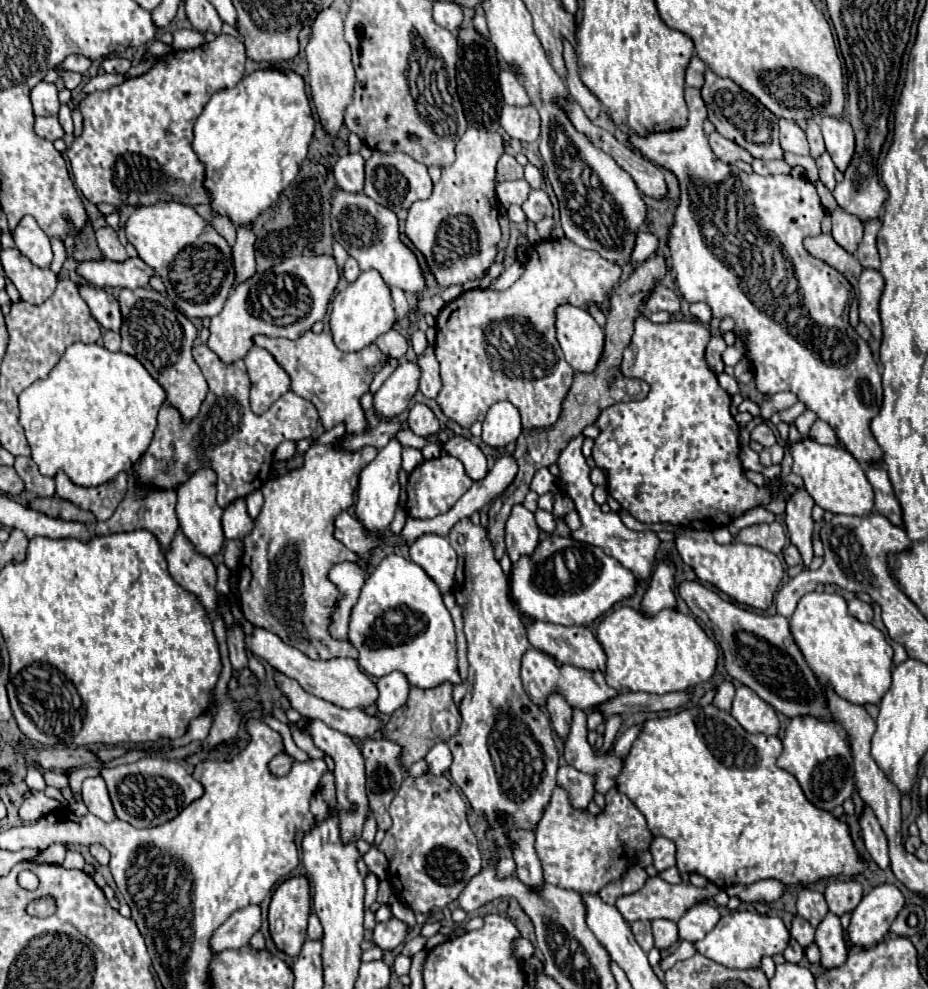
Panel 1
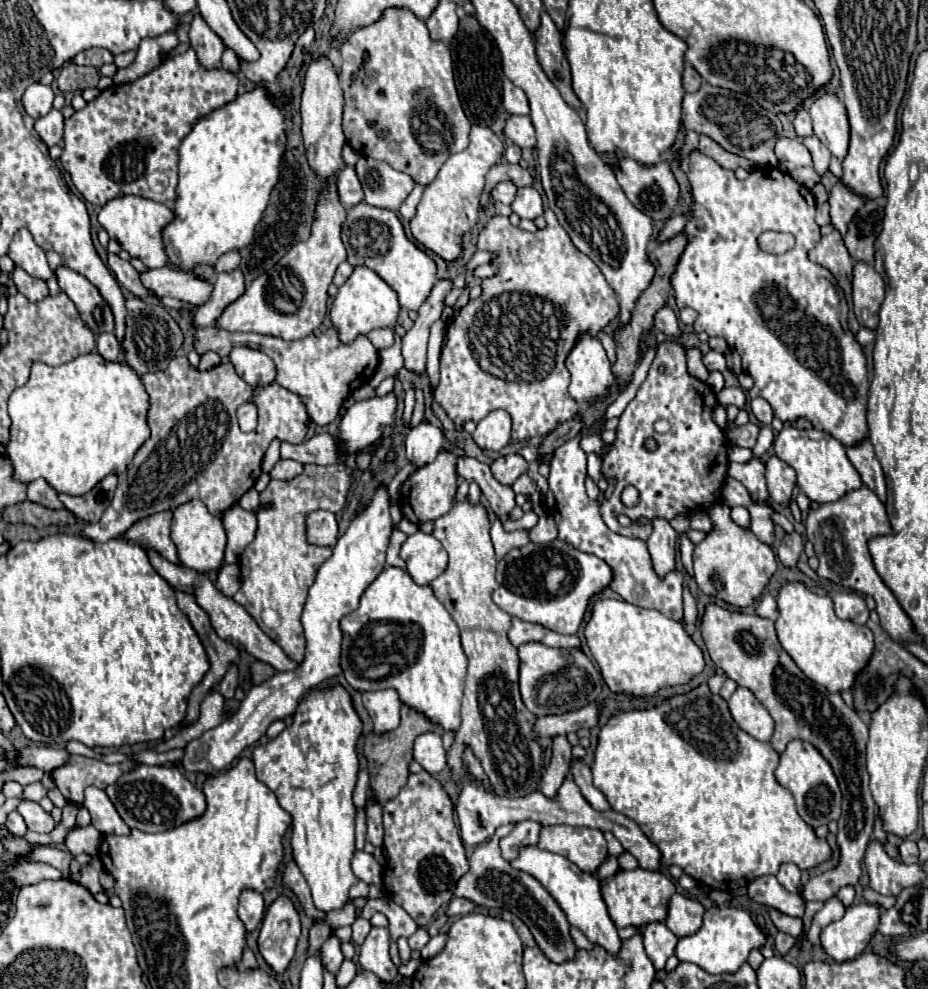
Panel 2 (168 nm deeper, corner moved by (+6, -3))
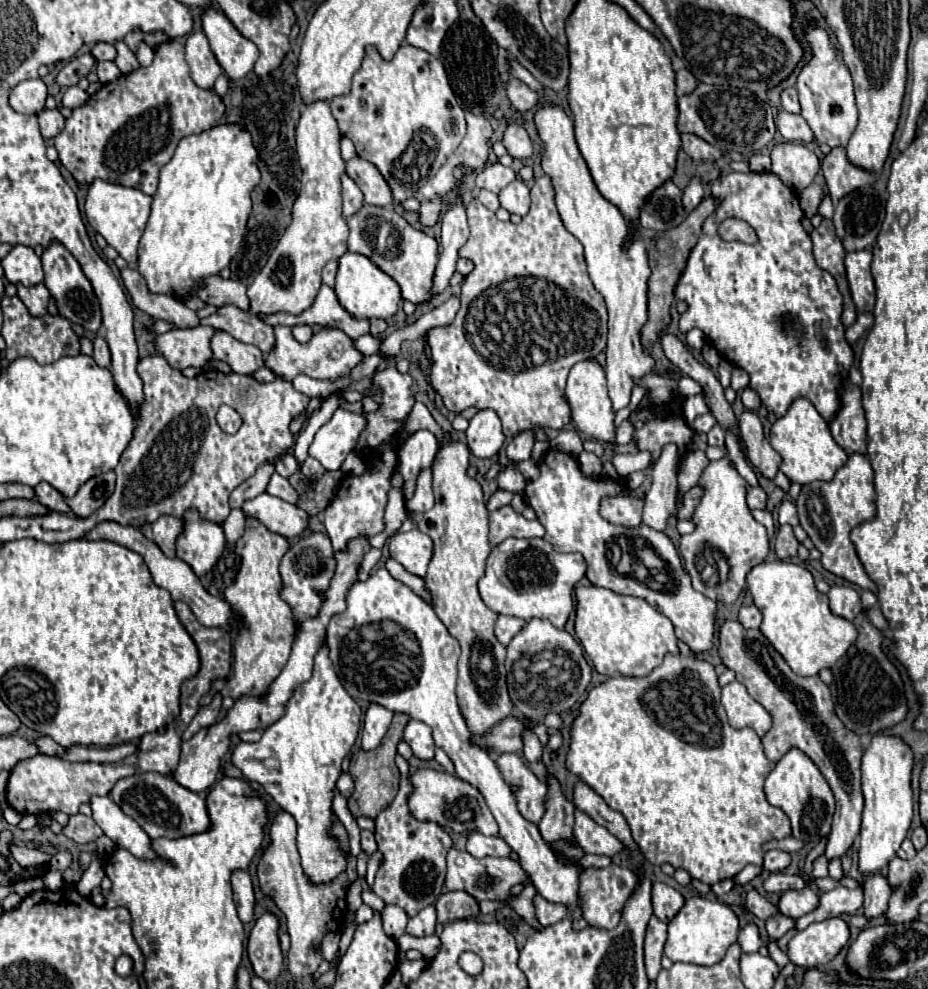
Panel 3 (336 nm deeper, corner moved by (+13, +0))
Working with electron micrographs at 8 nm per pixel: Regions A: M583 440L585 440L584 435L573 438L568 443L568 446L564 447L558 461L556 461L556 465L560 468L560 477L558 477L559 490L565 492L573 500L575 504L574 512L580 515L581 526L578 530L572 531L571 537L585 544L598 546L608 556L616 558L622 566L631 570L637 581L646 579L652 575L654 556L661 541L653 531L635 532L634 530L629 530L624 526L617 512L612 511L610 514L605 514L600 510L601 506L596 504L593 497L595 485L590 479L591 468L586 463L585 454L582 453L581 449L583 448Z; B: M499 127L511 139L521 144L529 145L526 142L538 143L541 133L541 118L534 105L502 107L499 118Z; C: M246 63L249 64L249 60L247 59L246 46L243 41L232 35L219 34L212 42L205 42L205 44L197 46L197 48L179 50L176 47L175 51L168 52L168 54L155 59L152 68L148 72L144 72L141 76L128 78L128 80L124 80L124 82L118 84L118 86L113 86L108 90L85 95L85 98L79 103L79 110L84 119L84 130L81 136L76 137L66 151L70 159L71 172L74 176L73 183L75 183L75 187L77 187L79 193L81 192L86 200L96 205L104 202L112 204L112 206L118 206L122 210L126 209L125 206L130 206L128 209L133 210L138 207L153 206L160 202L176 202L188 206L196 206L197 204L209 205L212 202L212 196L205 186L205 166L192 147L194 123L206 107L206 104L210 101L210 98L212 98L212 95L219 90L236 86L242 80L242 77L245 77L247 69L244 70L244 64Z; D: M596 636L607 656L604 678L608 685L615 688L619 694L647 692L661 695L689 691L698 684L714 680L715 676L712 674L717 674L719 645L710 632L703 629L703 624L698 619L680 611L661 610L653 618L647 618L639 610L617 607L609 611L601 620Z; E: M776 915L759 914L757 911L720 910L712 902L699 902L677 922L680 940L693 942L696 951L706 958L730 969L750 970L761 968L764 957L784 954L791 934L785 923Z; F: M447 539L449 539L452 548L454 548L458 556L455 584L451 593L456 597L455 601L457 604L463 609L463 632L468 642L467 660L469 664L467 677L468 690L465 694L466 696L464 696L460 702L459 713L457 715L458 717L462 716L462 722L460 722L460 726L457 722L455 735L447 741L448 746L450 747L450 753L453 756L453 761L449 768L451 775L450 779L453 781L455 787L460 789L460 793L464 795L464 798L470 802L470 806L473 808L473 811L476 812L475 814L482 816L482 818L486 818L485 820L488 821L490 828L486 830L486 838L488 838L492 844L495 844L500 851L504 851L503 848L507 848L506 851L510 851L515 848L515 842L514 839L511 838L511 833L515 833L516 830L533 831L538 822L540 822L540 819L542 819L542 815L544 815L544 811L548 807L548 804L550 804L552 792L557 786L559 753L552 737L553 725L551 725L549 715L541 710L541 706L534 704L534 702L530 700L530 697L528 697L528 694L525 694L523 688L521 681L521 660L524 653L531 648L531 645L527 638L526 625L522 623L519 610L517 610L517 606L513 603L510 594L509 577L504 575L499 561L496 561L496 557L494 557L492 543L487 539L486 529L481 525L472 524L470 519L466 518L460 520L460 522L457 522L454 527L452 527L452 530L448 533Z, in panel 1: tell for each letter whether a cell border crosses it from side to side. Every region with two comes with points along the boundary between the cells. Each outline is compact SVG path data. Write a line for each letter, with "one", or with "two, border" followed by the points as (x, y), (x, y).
A: one
B: one
C: one
D: one
E: two, border (722, 912), (715, 926), (694, 943)
F: one

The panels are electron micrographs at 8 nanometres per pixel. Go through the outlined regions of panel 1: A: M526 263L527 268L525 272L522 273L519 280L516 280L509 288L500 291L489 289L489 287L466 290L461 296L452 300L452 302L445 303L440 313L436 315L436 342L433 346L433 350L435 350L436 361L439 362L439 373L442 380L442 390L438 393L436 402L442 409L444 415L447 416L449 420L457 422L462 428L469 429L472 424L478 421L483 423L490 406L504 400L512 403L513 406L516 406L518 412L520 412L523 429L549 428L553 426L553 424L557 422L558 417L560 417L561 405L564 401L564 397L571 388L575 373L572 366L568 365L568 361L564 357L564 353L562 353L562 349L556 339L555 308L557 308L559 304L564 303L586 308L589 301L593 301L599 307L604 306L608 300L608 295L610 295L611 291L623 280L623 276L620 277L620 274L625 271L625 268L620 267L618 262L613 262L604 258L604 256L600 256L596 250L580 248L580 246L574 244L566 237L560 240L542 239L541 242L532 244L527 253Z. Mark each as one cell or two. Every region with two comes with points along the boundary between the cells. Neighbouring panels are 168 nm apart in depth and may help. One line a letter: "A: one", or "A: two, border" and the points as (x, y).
A: one

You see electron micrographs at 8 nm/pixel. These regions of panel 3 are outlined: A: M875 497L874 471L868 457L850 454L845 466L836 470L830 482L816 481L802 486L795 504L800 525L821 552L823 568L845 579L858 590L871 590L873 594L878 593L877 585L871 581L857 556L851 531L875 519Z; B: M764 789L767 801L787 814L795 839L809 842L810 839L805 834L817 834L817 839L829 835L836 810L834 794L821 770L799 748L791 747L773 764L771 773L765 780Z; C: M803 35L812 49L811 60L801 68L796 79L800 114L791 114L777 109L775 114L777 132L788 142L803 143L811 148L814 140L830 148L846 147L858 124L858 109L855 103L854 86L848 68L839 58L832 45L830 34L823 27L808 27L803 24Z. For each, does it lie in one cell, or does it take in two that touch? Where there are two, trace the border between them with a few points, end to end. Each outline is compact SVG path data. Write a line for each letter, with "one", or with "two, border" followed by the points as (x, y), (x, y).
A: one
B: one
C: two, border (800, 112), (800, 115), (816, 139)

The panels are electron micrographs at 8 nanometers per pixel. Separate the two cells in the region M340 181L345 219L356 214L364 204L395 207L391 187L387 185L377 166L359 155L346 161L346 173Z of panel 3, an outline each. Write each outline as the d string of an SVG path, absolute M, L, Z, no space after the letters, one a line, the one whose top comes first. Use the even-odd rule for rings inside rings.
M356 155L346 161L346 173L359 186L364 196L364 204L395 207L391 187L387 185L375 164Z
M347 173L341 176L342 213L344 218L356 214L364 206L364 196L355 181L351 180Z

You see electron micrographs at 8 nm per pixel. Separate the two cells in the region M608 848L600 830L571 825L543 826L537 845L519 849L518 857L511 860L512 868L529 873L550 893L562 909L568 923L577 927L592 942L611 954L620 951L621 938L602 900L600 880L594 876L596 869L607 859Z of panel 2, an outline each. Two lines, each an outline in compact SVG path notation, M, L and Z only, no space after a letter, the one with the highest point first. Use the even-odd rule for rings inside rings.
M571 825L543 826L538 847L566 857L581 871L591 874L609 856L602 831Z
M527 845L519 849L518 857L511 860L512 868L529 873L535 877L542 887L550 893L562 909L568 923L577 927L584 933L584 936L592 942L604 947L611 954L620 951L621 938L610 915L606 903L602 900L600 890L600 880L591 873L581 871L575 863L566 857L557 855L545 849L540 849L537 845Z

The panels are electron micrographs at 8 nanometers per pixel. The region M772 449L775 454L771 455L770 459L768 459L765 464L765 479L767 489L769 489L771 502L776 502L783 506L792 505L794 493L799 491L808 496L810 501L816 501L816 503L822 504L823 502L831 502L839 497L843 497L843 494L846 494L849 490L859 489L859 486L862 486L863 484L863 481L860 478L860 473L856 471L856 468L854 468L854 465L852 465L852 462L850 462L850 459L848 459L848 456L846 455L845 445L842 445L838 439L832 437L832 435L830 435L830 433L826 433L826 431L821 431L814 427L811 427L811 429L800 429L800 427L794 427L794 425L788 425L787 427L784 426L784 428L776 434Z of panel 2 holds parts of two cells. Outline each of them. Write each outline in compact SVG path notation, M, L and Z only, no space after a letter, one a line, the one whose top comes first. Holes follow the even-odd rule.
M794 425L784 426L776 434L772 449L775 455L794 469L797 491L803 492L810 501L816 501L819 504L831 502L843 497L843 494L849 490L859 489L863 484L860 473L856 471L846 455L845 445L826 431L814 427L800 429Z
M775 454L771 455L765 464L765 479L771 502L792 505L797 491L796 472L786 461Z

